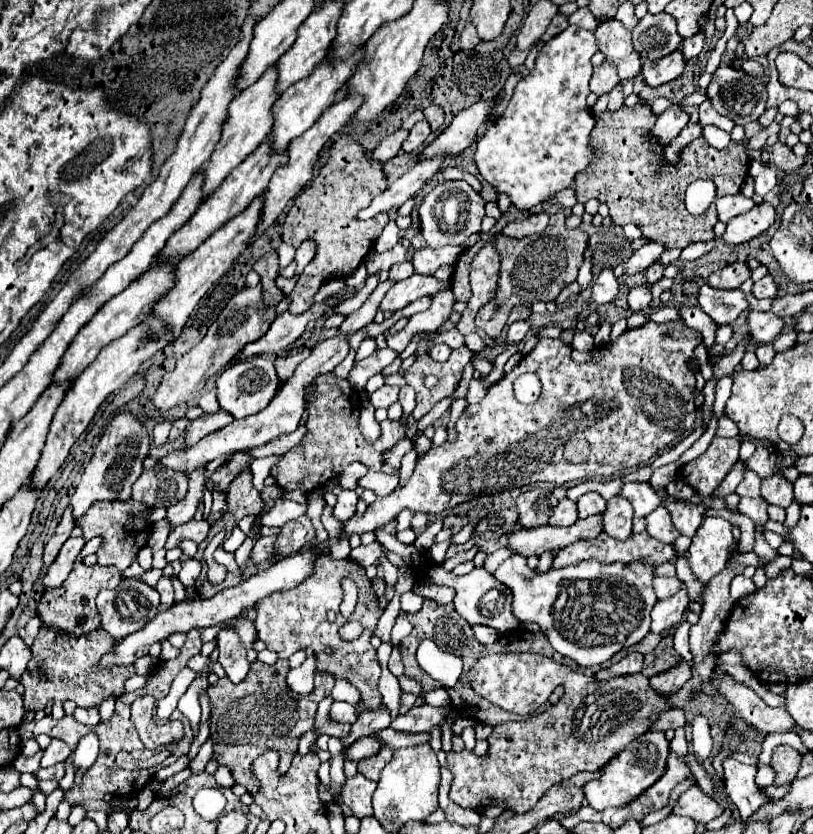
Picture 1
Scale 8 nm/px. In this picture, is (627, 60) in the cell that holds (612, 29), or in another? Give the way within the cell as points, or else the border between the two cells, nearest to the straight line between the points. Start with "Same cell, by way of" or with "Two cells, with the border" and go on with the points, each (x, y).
Same cell, by way of (619, 45)

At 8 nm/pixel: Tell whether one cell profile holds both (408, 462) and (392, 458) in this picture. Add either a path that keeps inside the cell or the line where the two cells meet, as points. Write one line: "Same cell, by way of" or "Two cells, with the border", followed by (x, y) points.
Two cells, with the border (399, 470), (399, 468), (401, 467), (401, 461), (403, 457), (412, 449), (410, 436)

